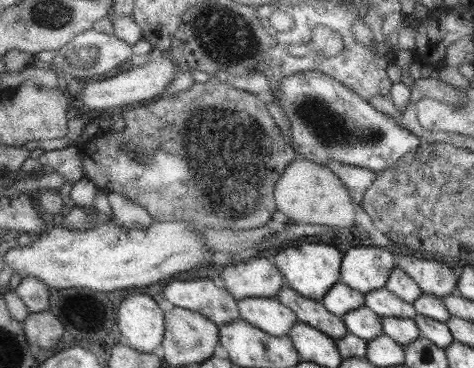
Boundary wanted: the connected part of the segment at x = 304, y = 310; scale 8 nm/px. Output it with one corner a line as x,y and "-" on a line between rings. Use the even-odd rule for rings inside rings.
286,285
277,292
274,298
294,312
298,323
316,328
333,339
342,338
347,333
341,317
328,312
320,300
300,296

